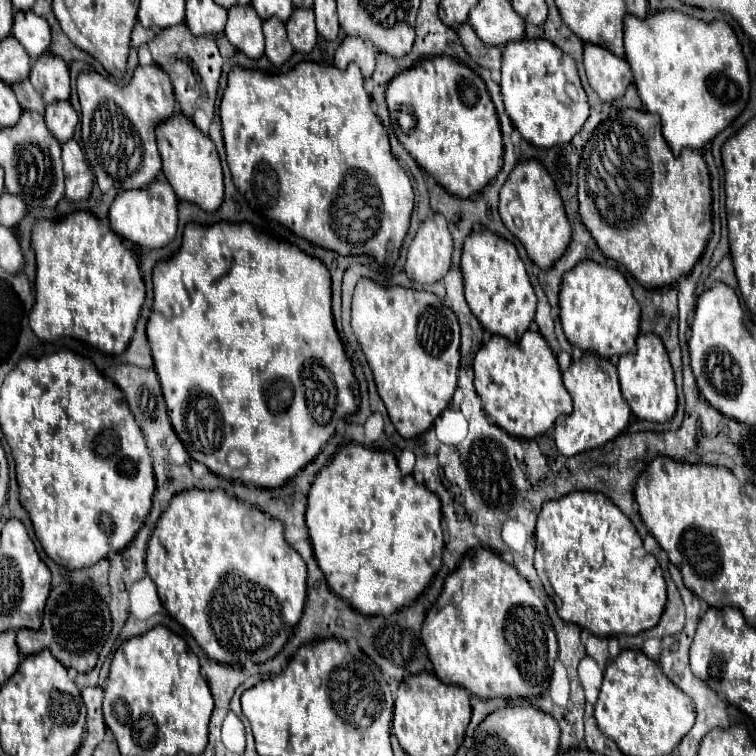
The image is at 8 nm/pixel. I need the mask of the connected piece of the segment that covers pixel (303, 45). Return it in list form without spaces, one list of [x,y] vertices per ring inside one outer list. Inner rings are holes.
[[[294,8],[290,20],[286,22],[286,30],[288,30],[288,40],[292,42],[296,52],[302,54],[312,52],[318,40],[318,32],[310,8]]]

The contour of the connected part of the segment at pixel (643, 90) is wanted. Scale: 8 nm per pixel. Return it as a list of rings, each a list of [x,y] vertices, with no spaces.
[[[676,10],[656,12],[644,20],[636,16],[626,16],[624,46],[626,60],[634,72],[638,94],[646,110],[662,118],[662,134],[668,140],[670,148],[676,152],[676,156],[684,148],[692,150],[704,148],[704,144],[708,144],[716,134],[720,134],[748,104],[750,98],[748,66],[734,30],[724,20],[704,24],[702,20],[680,14]]]

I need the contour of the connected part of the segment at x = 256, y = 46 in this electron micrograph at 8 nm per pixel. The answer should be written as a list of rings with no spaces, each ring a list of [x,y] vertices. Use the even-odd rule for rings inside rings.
[[[232,6],[228,10],[228,24],[224,30],[230,44],[244,52],[250,60],[258,60],[264,56],[264,34],[262,34],[262,20],[258,18],[256,10],[248,6]]]

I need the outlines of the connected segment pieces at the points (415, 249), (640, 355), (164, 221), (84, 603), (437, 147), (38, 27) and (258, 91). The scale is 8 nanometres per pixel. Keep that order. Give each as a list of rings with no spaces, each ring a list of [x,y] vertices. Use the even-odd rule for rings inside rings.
[[[432,214],[420,224],[408,248],[406,276],[420,284],[440,282],[452,266],[452,248],[454,242],[446,218]]]
[[[642,334],[636,340],[636,352],[624,354],[618,360],[618,376],[622,386],[622,396],[630,404],[632,412],[638,420],[648,422],[670,422],[678,408],[678,396],[676,396],[676,384],[674,384],[674,372],[670,366],[668,352],[662,344],[662,340],[656,334]]]
[[[154,180],[140,190],[120,192],[110,206],[110,228],[124,240],[142,248],[162,248],[174,240],[178,228],[178,198],[166,180]]]
[[[64,582],[50,590],[42,628],[18,630],[18,648],[24,656],[50,650],[66,668],[74,668],[76,672],[90,672],[98,662],[98,654],[108,640],[110,630],[112,620],[104,598],[90,586]]]
[[[436,56],[436,58],[422,60],[418,68],[404,70],[388,84],[386,102],[388,102],[388,110],[390,110],[392,128],[400,140],[400,144],[418,162],[420,168],[424,168],[428,174],[432,174],[436,178],[436,182],[446,192],[450,192],[458,198],[470,198],[472,194],[478,194],[486,184],[490,184],[496,178],[496,174],[502,166],[502,154],[504,154],[498,116],[496,116],[496,110],[494,110],[494,104],[490,100],[484,80],[476,72],[466,70],[466,66],[462,62],[456,62],[448,56]],[[408,104],[414,110],[412,116],[416,122],[410,132],[404,132],[398,126],[398,112],[402,110],[402,106],[406,108]]]
[[[32,10],[16,12],[12,34],[26,48],[26,52],[32,60],[40,58],[52,42],[48,22],[40,16],[36,16]]]
[[[300,62],[294,70],[288,74],[264,74],[258,70],[244,70],[244,68],[234,68],[228,78],[228,86],[222,96],[220,104],[220,118],[222,118],[222,134],[224,134],[224,144],[226,144],[226,156],[228,156],[228,166],[232,172],[234,186],[246,196],[248,204],[264,214],[266,218],[286,226],[294,234],[302,236],[304,240],[326,248],[334,250],[342,256],[372,256],[380,266],[394,266],[394,262],[400,256],[400,246],[406,238],[408,226],[410,226],[410,214],[412,214],[412,204],[414,204],[414,192],[410,178],[406,172],[400,168],[400,164],[394,160],[390,154],[390,144],[388,144],[388,134],[384,126],[380,124],[378,116],[372,110],[372,100],[364,90],[364,78],[360,74],[360,68],[356,64],[350,64],[348,70],[338,70],[334,66],[326,64],[316,64],[316,62]]]

